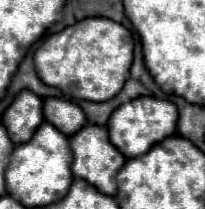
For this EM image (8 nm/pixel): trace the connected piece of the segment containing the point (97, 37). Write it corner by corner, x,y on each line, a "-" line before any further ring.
87,17
59,33
49,35
35,51
35,69
43,83
69,93
75,99
109,101
129,77
133,63
133,35
121,23
107,17

